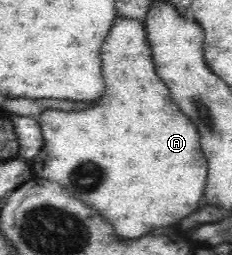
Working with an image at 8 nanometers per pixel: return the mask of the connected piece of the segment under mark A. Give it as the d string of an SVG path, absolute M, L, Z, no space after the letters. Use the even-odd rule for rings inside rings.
M117 17L119 19L115 19L101 49L105 95L95 107L81 113L57 109L41 113L39 125L45 143L29 164L37 179L54 181L65 189L73 189L73 197L97 209L121 237L135 239L155 227L171 225L199 209L203 185L207 183L207 161L203 161L203 153L199 153L198 129L191 125L190 117L179 113L168 87L155 71L151 48L147 44L146 26L139 20Z

